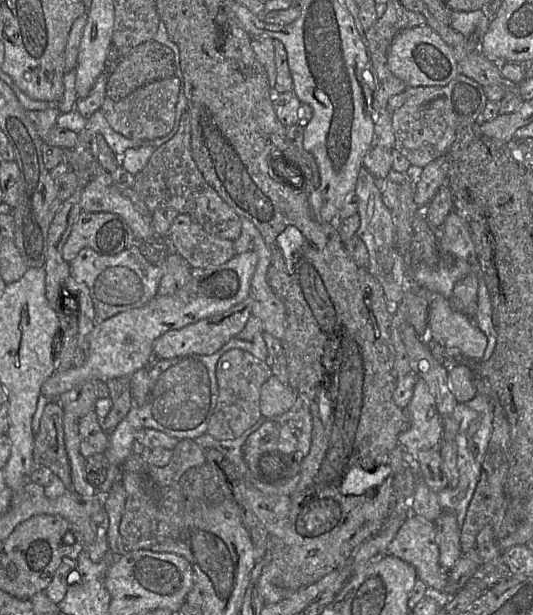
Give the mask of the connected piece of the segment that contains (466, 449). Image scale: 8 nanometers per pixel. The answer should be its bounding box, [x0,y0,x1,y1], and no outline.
[438,393,493,530]

